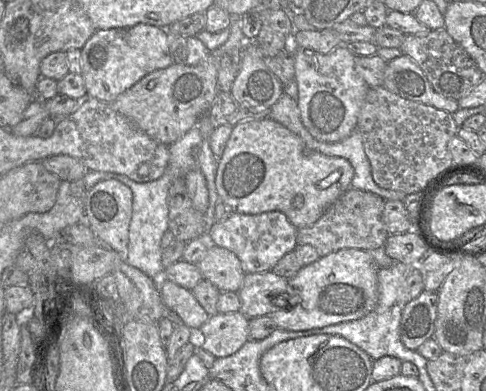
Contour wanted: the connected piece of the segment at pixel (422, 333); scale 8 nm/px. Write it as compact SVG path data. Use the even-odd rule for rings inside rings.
M423 291L406 304L400 322L400 338L411 350L417 350L427 339L433 337L438 305L438 291Z

